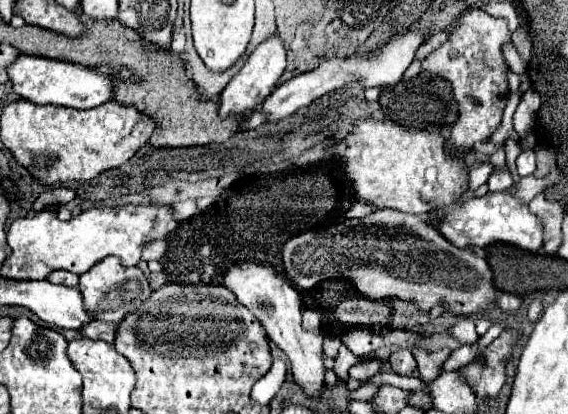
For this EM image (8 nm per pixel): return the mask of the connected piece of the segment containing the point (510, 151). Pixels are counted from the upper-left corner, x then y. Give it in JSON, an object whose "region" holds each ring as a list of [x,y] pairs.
{"region":[[[508,138],[504,142],[504,148],[506,152],[507,165],[513,176],[513,181],[516,183],[516,181],[519,181],[521,178],[518,173],[516,173],[515,161],[518,155],[522,152],[522,149],[520,148],[519,142],[513,140],[512,138]]]}

